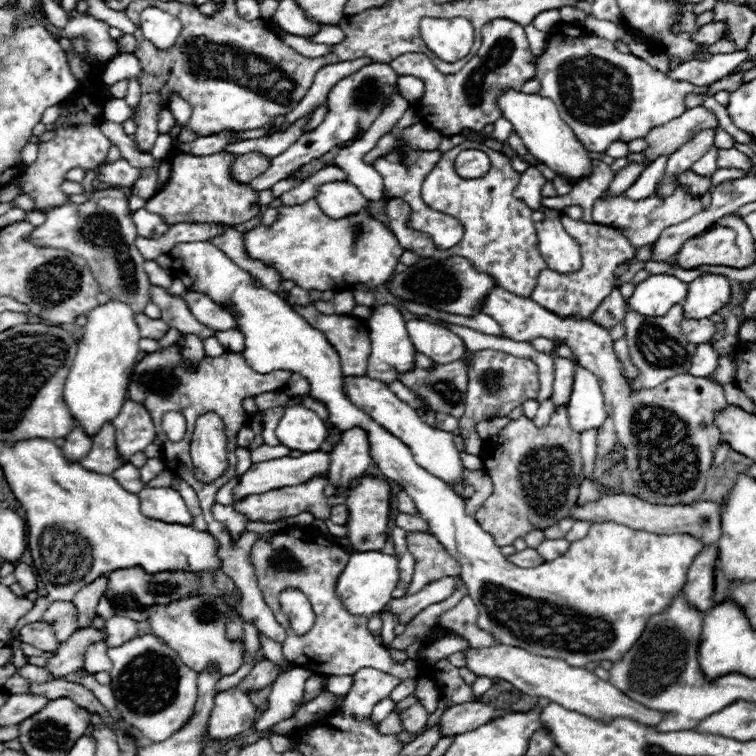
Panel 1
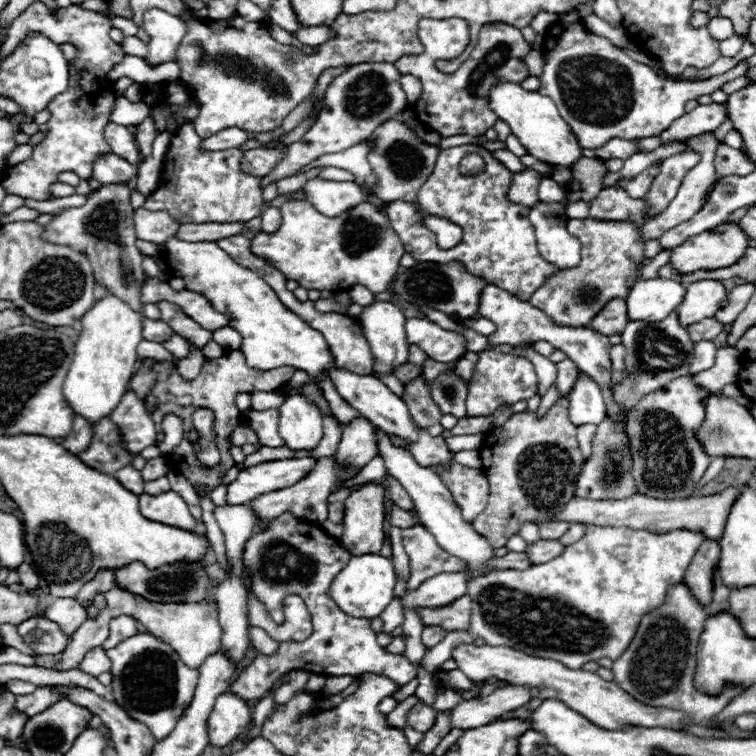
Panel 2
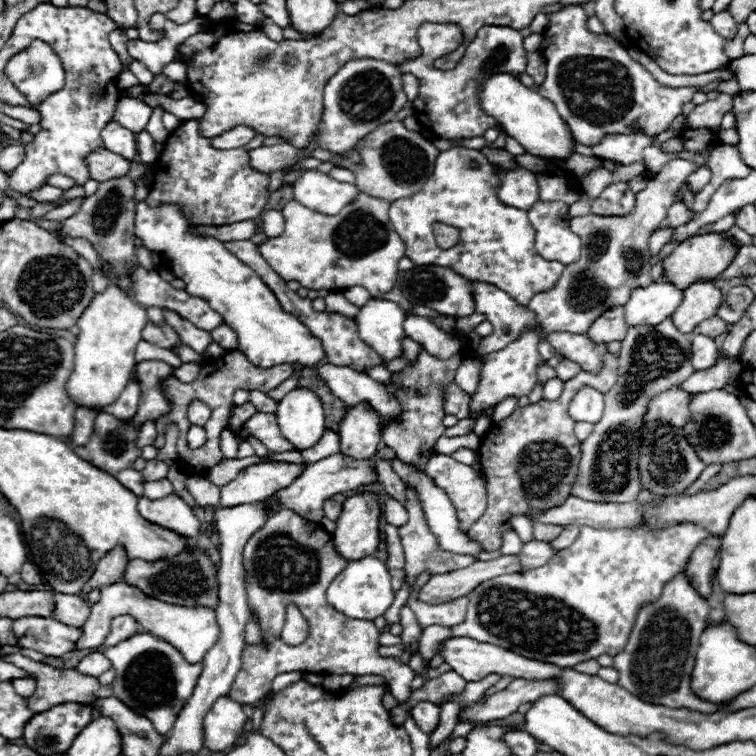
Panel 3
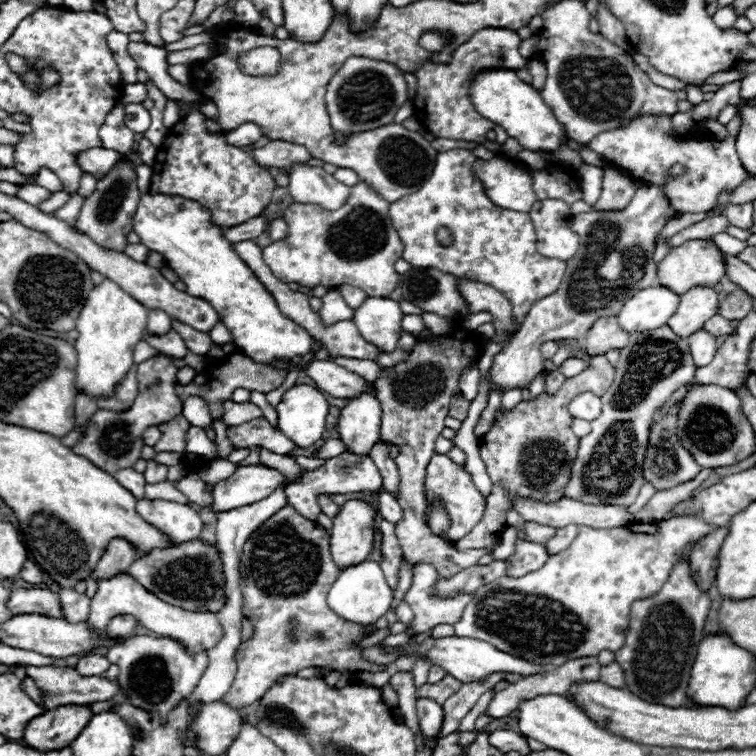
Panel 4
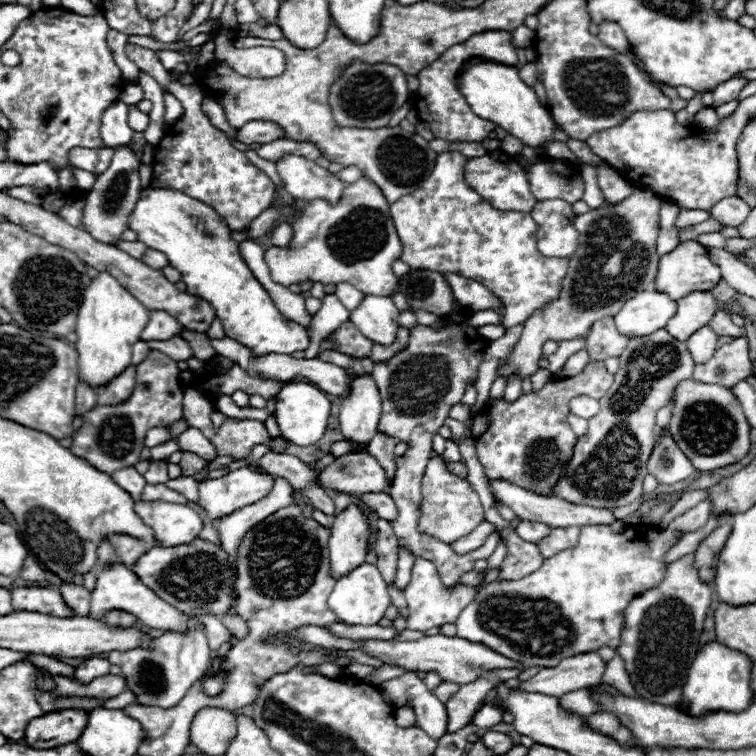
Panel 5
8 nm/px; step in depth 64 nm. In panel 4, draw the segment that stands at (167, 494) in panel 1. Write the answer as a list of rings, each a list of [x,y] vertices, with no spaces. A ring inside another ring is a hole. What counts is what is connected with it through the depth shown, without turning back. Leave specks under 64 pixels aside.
[[[138,500],[136,512],[152,526],[156,526],[162,534],[168,536],[170,542],[182,544],[194,540],[202,532],[202,520],[196,510],[186,504],[152,504],[150,500]]]

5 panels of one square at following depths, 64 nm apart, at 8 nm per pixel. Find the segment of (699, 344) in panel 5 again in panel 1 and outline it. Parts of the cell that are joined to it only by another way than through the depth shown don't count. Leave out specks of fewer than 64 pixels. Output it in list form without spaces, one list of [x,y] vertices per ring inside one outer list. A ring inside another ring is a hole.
[[[704,342],[696,348],[696,354],[692,358],[692,366],[688,370],[688,374],[700,378],[700,376],[708,376],[714,372],[714,368],[718,366],[718,354],[712,348],[710,342]]]

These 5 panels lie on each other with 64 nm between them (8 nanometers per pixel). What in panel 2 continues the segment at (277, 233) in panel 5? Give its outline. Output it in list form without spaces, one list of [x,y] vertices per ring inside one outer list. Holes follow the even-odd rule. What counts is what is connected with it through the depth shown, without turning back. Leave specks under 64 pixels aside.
[[[266,208],[260,218],[262,218],[262,230],[266,234],[276,232],[280,228],[280,224],[282,224],[282,214],[280,214],[278,208]]]

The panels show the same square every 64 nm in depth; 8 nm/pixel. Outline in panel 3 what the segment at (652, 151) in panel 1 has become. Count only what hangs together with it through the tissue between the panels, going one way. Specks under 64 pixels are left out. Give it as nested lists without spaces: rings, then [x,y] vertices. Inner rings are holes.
[[[720,92],[720,96],[718,96],[716,100],[708,100],[708,102],[704,102],[704,104],[698,104],[698,106],[686,116],[686,126],[688,126],[690,130],[720,126],[720,120],[722,120],[724,112],[732,110],[734,96],[736,96],[736,94],[724,94],[724,92]]]

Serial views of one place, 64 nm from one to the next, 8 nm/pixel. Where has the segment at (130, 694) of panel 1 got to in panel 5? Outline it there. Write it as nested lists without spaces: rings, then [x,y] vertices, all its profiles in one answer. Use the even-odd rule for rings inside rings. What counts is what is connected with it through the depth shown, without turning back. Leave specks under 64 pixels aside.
[[[190,618],[186,634],[166,632],[152,642],[152,648],[152,652],[146,652],[142,648],[128,652],[110,652],[108,660],[110,664],[122,668],[122,676],[128,682],[128,690],[136,694],[138,704],[160,706],[166,710],[176,706],[192,688],[192,684],[206,674],[210,664],[210,646],[204,628],[194,618]]]

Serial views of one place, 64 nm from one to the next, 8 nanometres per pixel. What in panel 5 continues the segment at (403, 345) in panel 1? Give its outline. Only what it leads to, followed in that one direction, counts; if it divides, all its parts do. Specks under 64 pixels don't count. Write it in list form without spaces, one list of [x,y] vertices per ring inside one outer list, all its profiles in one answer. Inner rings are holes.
[[[366,294],[356,310],[352,310],[350,322],[372,342],[376,344],[392,344],[396,340],[396,328],[400,310],[394,306],[390,298],[378,298],[374,294]]]

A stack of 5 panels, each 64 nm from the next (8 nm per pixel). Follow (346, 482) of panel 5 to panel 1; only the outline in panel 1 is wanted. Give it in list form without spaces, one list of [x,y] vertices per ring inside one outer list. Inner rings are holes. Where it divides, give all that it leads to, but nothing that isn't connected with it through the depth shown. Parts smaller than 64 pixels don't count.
[[[314,476],[304,484],[298,486],[286,486],[278,490],[270,490],[264,494],[252,494],[240,502],[234,502],[234,508],[252,518],[252,522],[276,522],[280,518],[298,516],[300,512],[310,512],[314,520],[326,520],[330,517],[330,507],[326,503],[324,488],[328,484],[328,476]]]

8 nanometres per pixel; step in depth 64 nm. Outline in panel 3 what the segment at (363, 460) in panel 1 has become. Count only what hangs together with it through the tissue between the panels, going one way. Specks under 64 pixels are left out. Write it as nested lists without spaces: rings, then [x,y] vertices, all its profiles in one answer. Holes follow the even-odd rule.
[[[356,404],[346,410],[338,436],[340,452],[352,458],[372,458],[380,446],[380,416],[370,404]]]

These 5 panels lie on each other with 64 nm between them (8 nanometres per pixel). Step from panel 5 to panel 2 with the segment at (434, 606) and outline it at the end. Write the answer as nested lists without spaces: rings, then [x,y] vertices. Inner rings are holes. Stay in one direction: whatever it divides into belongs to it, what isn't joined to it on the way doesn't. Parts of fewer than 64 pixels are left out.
[[[462,596],[448,606],[438,608],[418,608],[416,614],[420,616],[424,626],[442,626],[444,630],[466,630],[470,624],[470,596]]]

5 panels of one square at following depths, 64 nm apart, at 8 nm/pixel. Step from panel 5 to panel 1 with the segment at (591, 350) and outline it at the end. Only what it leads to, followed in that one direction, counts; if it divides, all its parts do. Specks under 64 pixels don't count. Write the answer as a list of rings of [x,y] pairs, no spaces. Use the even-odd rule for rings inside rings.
[[[614,288],[614,292],[596,308],[596,312],[592,314],[592,320],[600,326],[604,326],[606,330],[614,328],[618,322],[622,322],[626,318],[626,300],[622,298],[620,290]]]

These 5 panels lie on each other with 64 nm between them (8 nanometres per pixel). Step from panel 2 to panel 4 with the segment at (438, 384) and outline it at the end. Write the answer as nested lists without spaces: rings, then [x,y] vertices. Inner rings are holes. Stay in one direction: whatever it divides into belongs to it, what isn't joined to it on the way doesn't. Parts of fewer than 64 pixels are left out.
[[[454,396],[450,402],[450,416],[464,422],[466,414],[468,414],[468,406],[470,406],[470,402],[466,402],[462,396]]]

